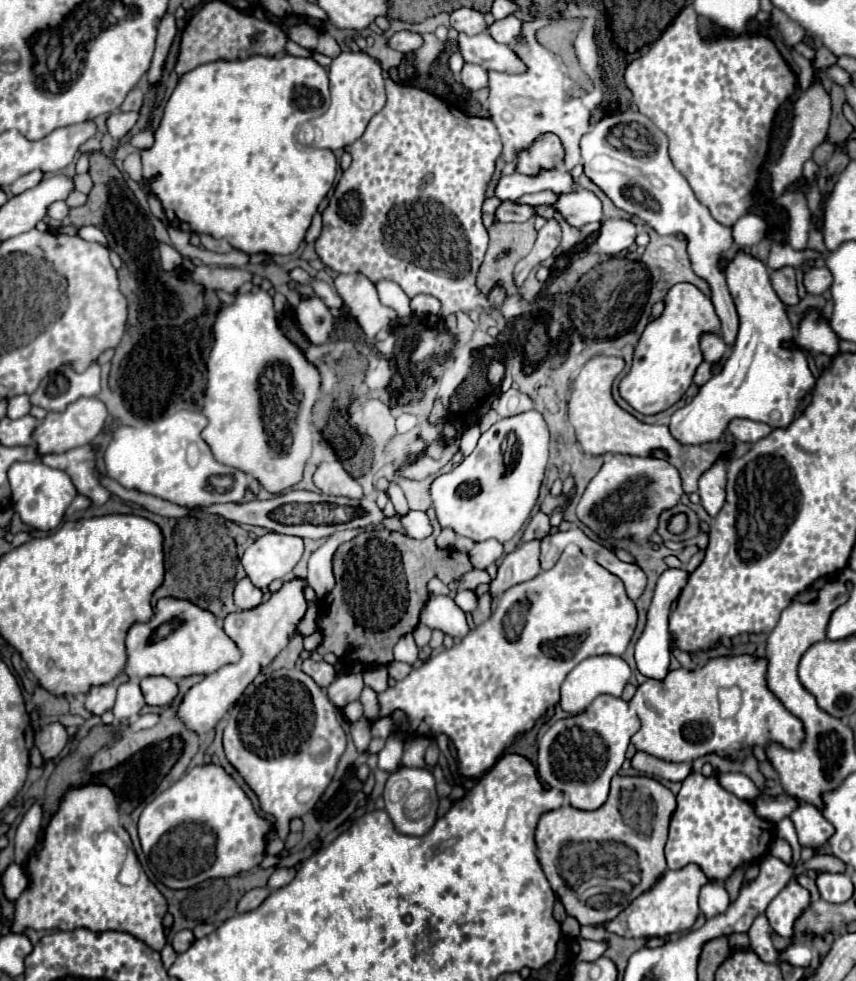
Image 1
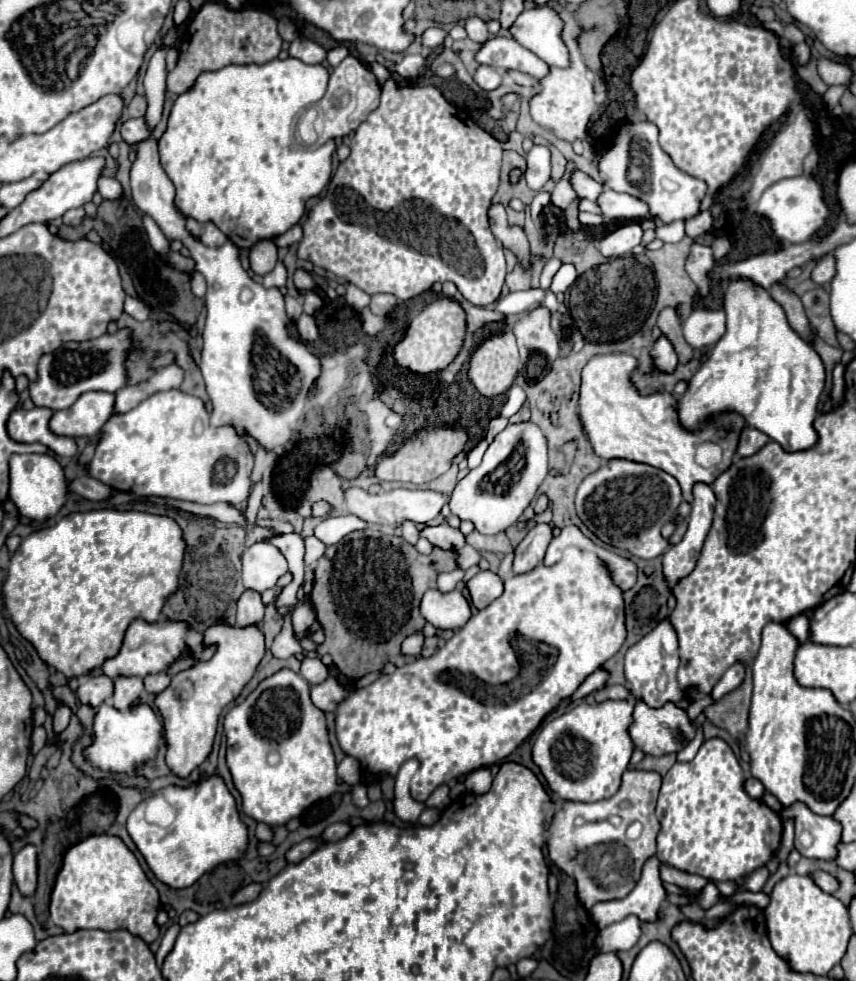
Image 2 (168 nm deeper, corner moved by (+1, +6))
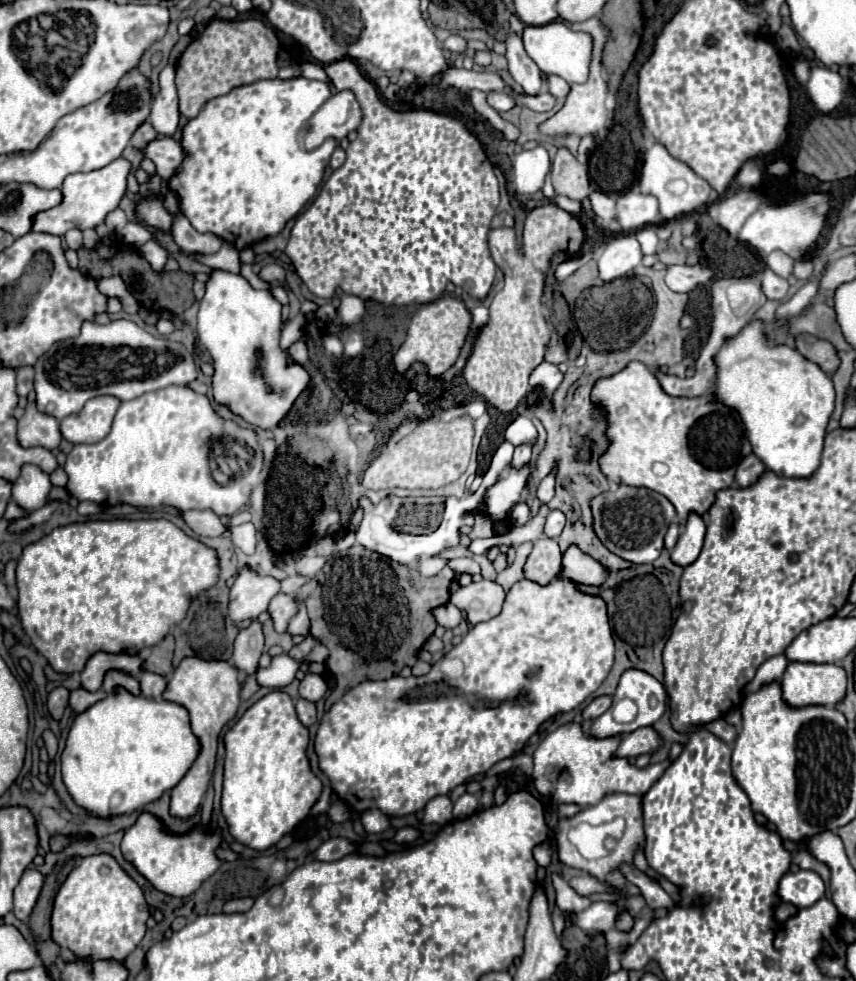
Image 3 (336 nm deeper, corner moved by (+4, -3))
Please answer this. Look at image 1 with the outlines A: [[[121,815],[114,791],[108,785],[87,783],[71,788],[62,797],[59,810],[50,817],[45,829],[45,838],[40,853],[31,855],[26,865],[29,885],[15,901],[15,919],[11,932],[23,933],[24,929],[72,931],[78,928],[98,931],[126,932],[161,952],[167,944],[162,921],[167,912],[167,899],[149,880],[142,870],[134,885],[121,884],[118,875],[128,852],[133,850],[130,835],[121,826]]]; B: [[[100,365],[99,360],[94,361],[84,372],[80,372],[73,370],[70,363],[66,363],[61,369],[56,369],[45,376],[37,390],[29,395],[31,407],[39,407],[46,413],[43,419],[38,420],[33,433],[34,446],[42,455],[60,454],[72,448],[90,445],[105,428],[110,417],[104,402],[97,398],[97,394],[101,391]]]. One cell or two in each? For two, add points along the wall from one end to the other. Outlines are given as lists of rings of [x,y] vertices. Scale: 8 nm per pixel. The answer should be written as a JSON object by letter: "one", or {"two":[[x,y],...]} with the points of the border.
{"A":"one","B":{"two":[[96,397],[82,396],[72,401],[62,411],[49,411],[46,414]]}}

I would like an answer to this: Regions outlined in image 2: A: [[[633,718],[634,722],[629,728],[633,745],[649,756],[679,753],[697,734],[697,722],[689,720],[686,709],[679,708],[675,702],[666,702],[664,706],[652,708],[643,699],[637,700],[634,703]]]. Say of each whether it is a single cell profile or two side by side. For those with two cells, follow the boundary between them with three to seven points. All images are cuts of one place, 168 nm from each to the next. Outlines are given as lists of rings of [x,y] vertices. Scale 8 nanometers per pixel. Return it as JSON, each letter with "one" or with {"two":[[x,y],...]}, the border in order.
{"A":"one"}

